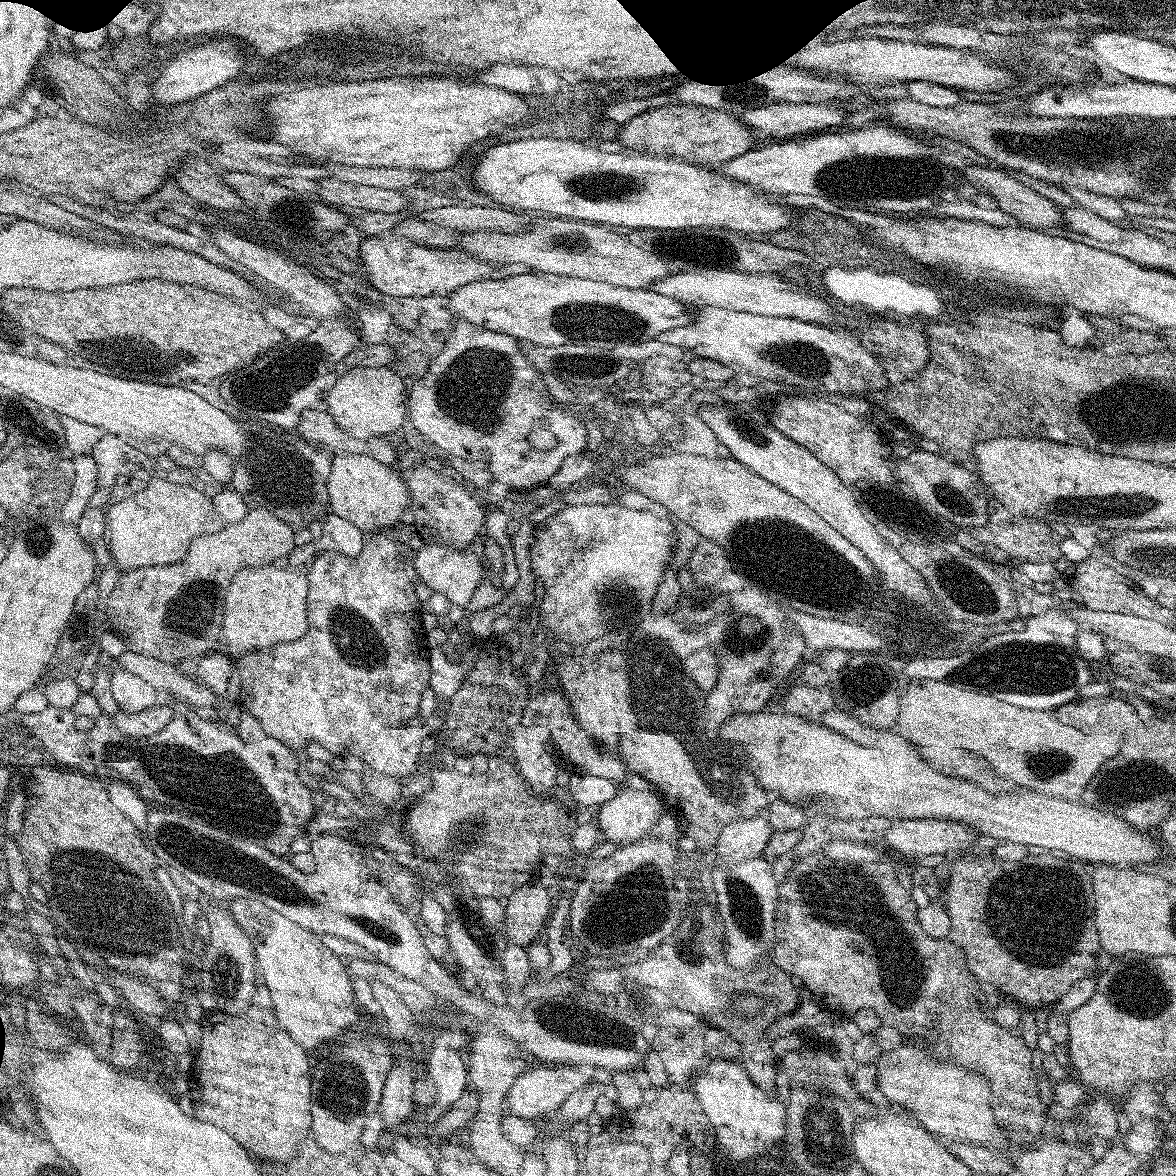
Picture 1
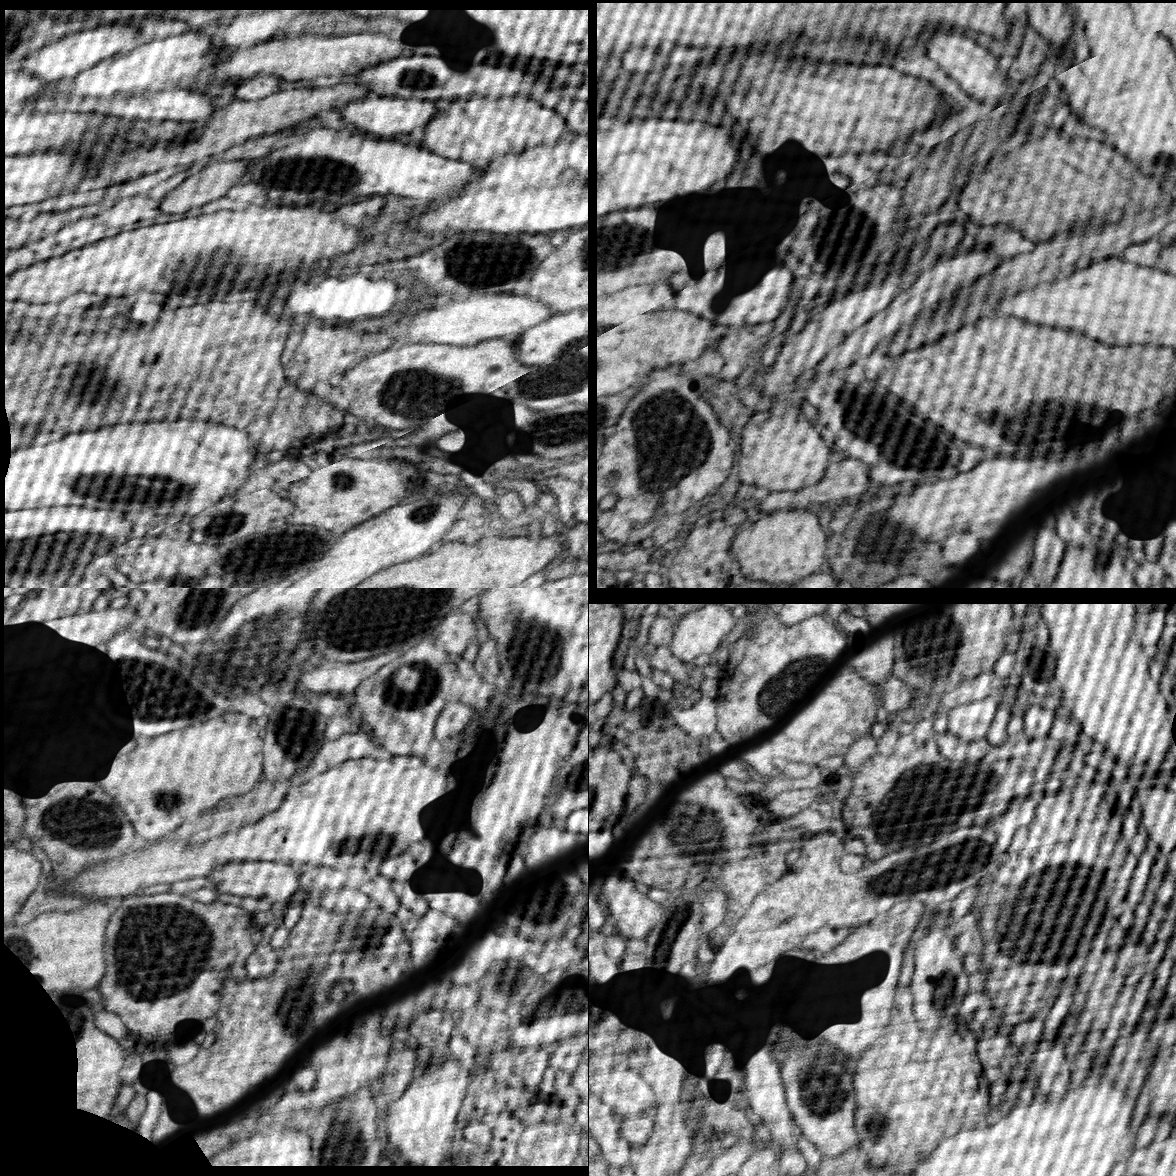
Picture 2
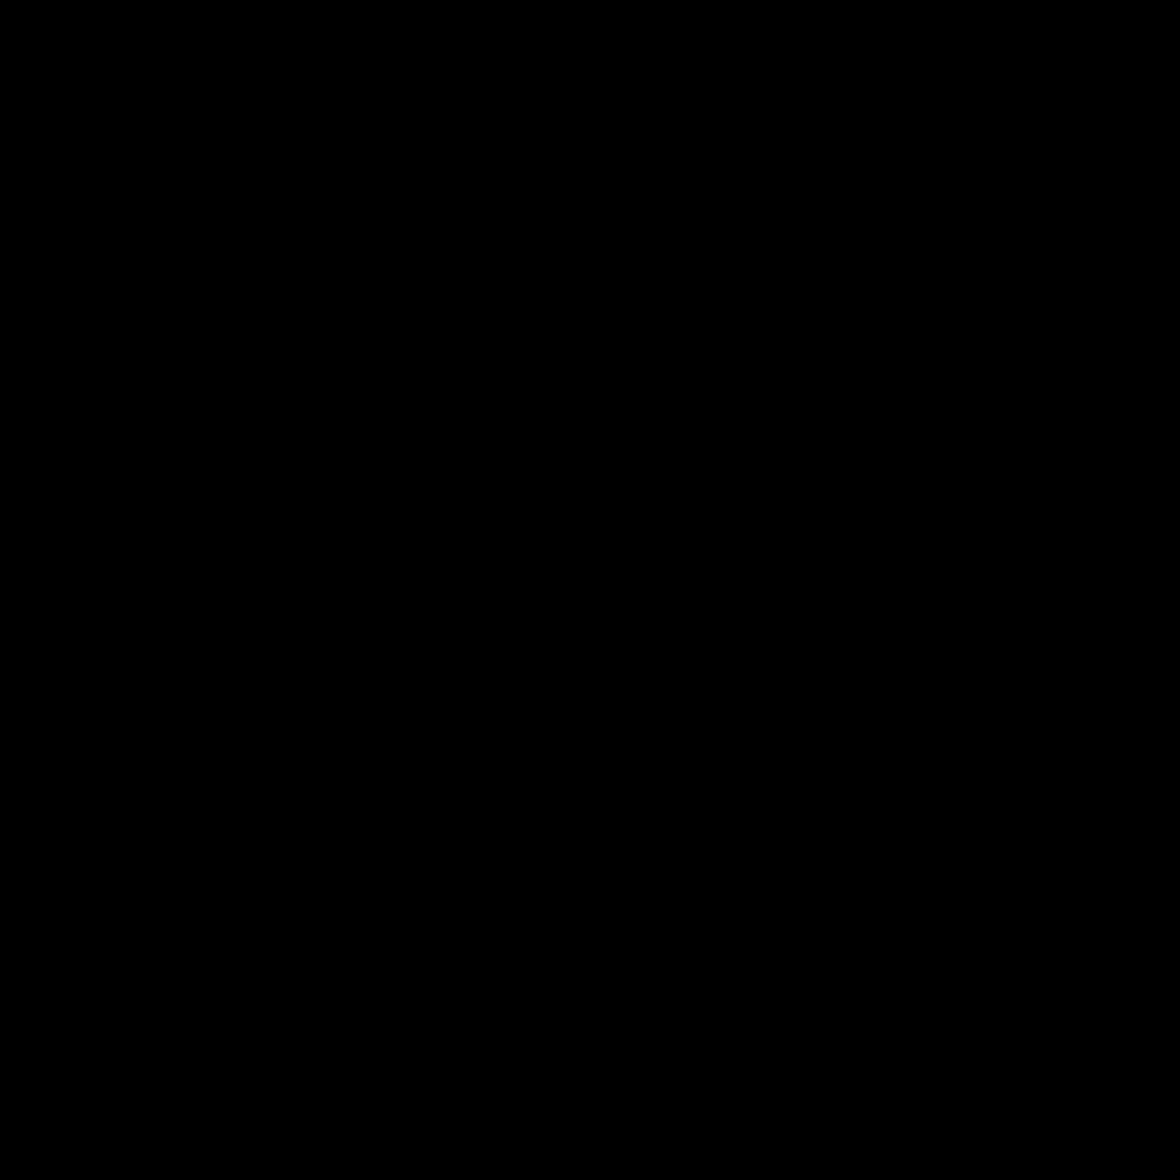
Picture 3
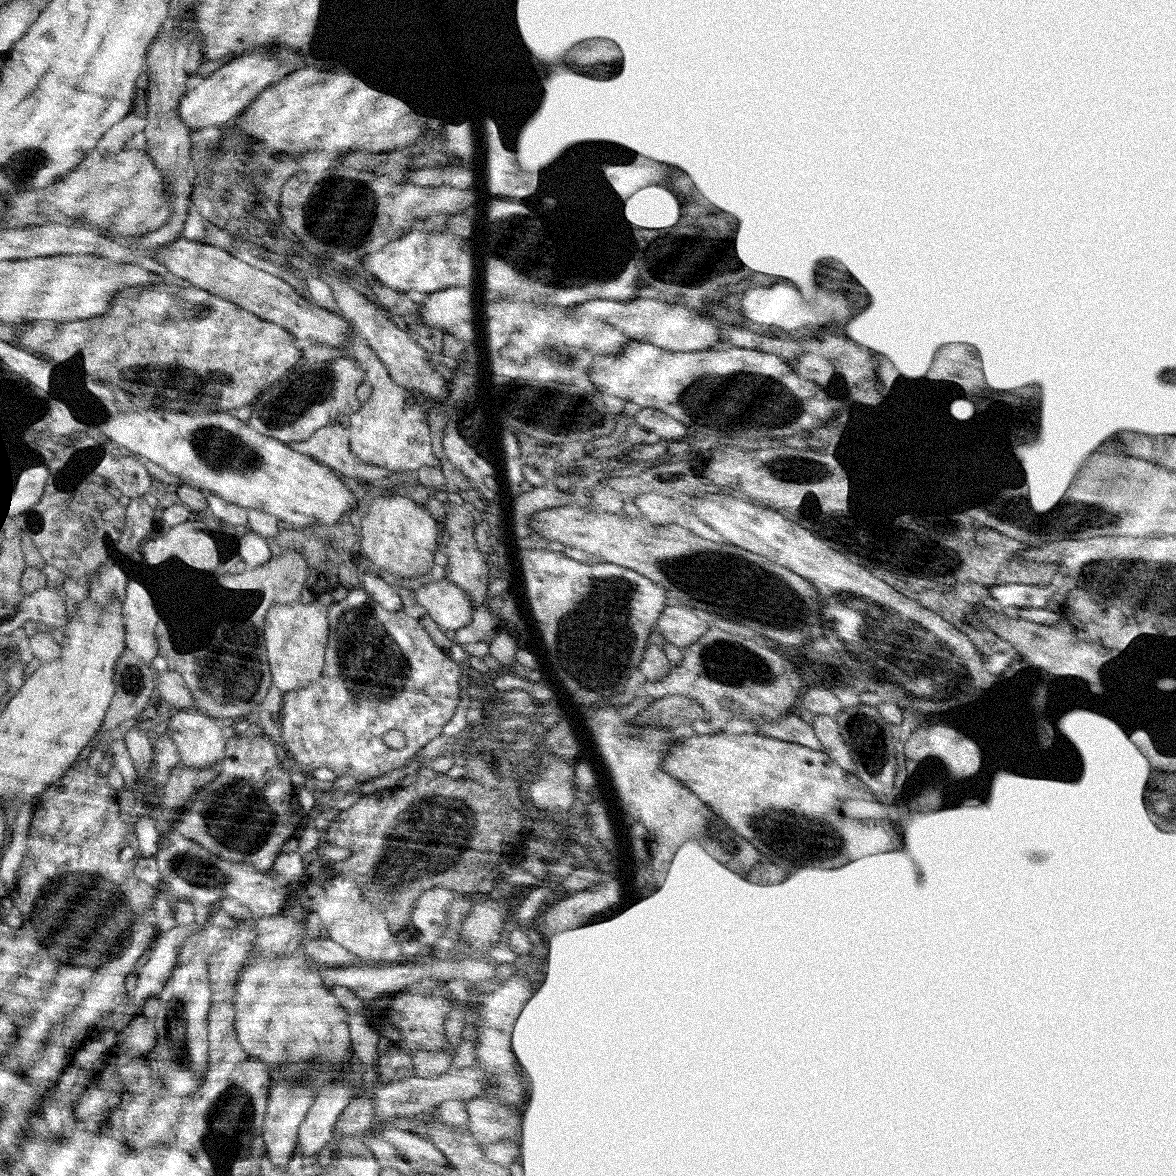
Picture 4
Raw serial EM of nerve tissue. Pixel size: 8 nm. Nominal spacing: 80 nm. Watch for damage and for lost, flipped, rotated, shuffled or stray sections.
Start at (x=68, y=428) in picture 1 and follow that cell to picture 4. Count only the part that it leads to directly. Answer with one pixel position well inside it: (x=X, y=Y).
(x=133, y=480)

